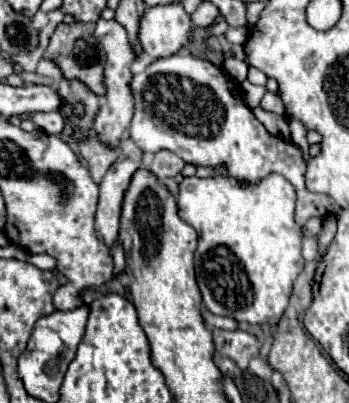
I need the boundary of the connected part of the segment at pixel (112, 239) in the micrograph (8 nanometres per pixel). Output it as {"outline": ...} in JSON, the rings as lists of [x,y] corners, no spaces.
{"outline":[[[133,160],[115,162],[99,184],[99,206],[97,206],[97,214],[95,214],[95,232],[97,232],[99,240],[105,242],[109,248],[117,242],[121,200],[125,196],[125,188],[129,186],[129,180],[137,168],[141,168],[141,164],[133,162]]]}

